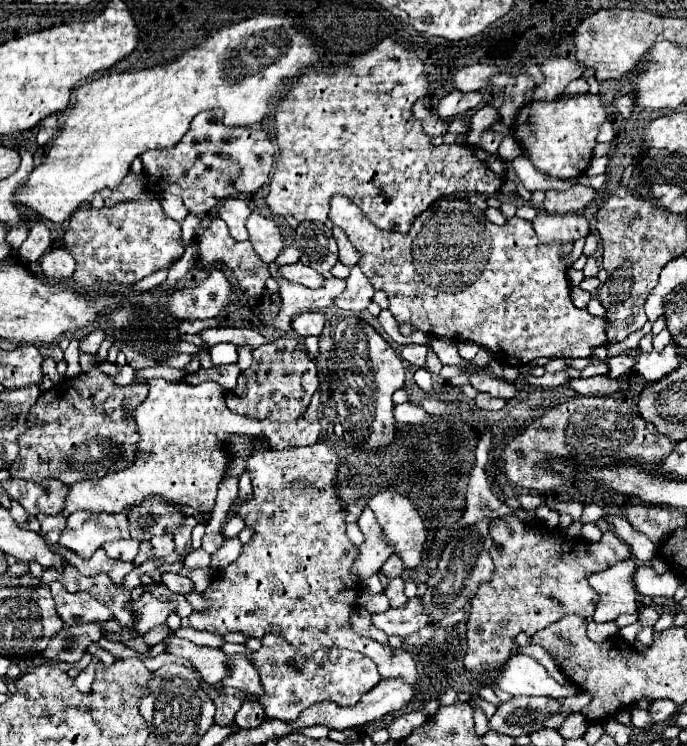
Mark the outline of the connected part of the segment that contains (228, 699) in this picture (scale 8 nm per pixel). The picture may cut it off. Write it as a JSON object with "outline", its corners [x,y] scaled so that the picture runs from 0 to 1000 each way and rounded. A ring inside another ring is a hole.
{"outline":[[[288,906],[288,912],[291,912],[294,922],[303,928],[303,933],[306,933],[306,936],[311,938],[311,944],[314,944],[311,971],[317,971],[317,973],[335,973],[335,971],[341,971],[341,960],[344,960],[346,949],[352,946],[352,938],[344,936],[344,933],[323,933],[323,930],[317,930],[314,925],[309,925],[291,906]]]}

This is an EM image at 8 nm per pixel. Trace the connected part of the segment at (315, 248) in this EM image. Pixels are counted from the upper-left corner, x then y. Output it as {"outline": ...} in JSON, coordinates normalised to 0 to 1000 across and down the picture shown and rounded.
{"outline":[[[437,298],[431,306],[431,332],[437,335],[437,349],[454,357],[460,365],[480,365],[492,351],[492,330],[483,319],[483,308],[463,298]]]}

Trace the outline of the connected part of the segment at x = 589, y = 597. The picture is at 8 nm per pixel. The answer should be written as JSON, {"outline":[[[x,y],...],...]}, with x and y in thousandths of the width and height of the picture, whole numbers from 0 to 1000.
{"outline":[[[739,689],[734,694],[716,697],[713,702],[713,718],[719,724],[719,732],[713,737],[716,751],[719,751],[719,769],[713,780],[705,780],[693,799],[684,804],[684,828],[681,828],[681,874],[675,879],[675,895],[681,906],[693,909],[702,917],[716,920],[716,906],[728,901],[728,890],[739,885],[745,877],[751,861],[751,850],[766,847],[766,850],[780,850],[783,845],[801,839],[803,834],[821,828],[824,823],[838,823],[847,828],[856,828],[865,823],[870,799],[862,794],[862,786],[856,783],[856,772],[888,761],[891,756],[900,756],[911,748],[917,748],[917,735],[908,729],[894,713],[879,713],[876,724],[870,729],[853,727],[847,721],[836,724],[818,724],[812,710],[801,710],[789,700],[777,702],[763,702],[754,697],[751,689]]]}

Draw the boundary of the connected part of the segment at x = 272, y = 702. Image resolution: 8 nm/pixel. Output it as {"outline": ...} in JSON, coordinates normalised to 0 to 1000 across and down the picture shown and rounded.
{"outline":[[[390,850],[381,855],[381,869],[370,874],[370,895],[381,912],[381,930],[376,941],[384,946],[384,954],[396,965],[425,968],[437,962],[443,949],[454,944],[483,938],[495,946],[518,944],[536,922],[544,922],[553,914],[547,890],[536,879],[515,871],[495,869],[469,869],[454,882],[437,879],[425,866],[419,866],[408,853]]]}

